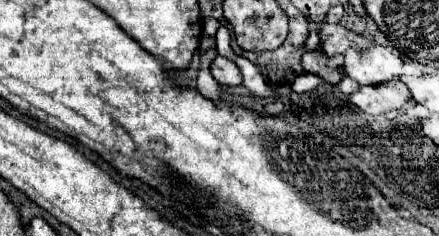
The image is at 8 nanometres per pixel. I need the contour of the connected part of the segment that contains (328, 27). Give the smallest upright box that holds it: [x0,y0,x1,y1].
[319,24,375,56]

